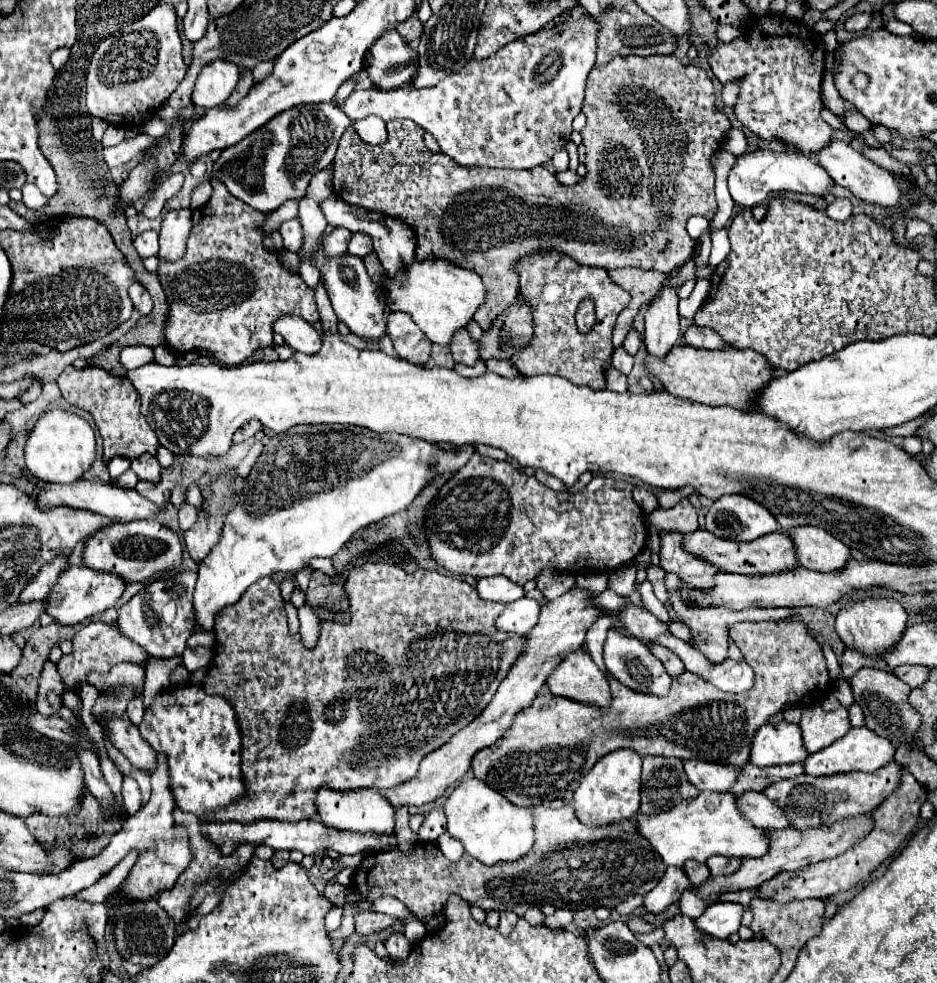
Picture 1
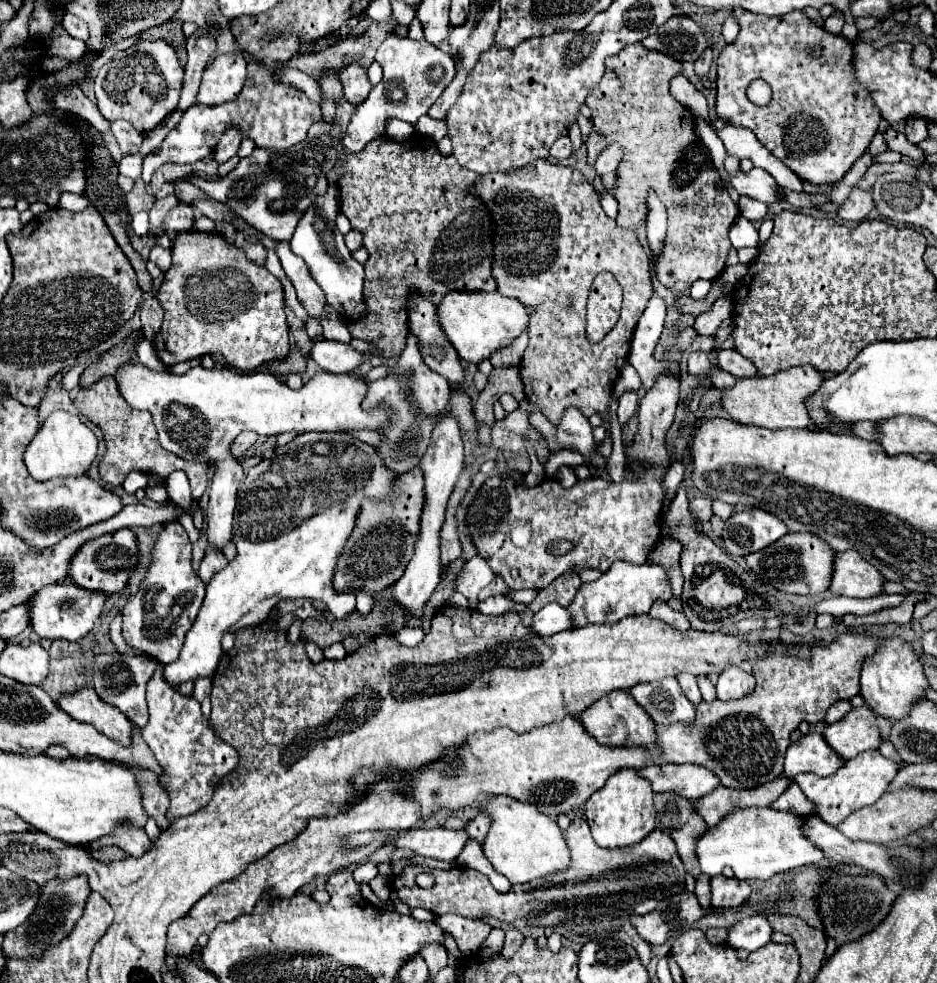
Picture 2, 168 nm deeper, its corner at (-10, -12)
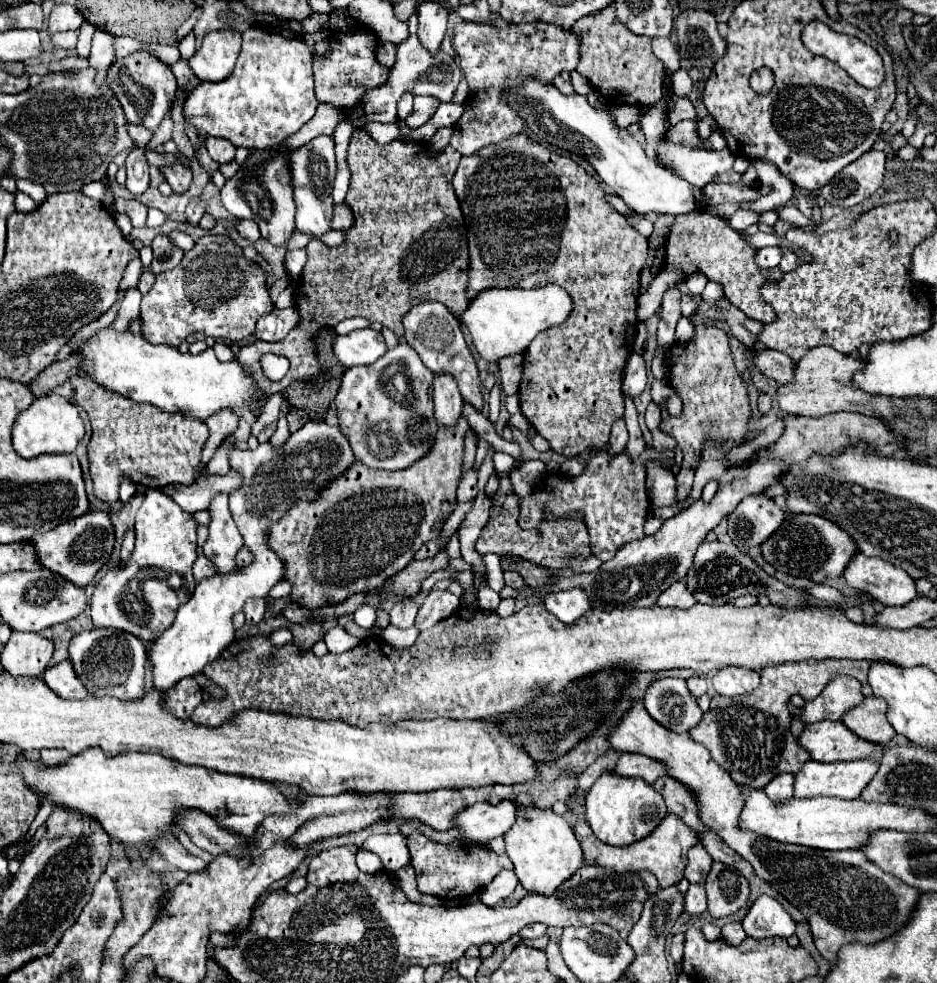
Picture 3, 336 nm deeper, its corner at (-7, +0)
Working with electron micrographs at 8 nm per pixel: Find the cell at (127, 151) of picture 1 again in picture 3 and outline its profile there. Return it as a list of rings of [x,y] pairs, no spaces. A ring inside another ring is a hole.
[[[249,28],[243,32],[243,48],[237,60],[235,72],[225,82],[201,82],[189,94],[183,104],[183,124],[195,128],[203,136],[227,138],[233,146],[253,148],[273,148],[283,140],[293,136],[305,122],[309,122],[317,110],[317,96],[311,72],[311,54],[301,38],[285,40],[277,32]]]

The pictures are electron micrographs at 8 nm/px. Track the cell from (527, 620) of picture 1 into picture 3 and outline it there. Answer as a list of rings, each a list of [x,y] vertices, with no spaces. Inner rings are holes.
[[[579,588],[565,590],[565,592],[551,592],[543,598],[543,606],[555,618],[567,624],[575,622],[579,616],[583,616],[591,608],[587,602],[587,596]]]

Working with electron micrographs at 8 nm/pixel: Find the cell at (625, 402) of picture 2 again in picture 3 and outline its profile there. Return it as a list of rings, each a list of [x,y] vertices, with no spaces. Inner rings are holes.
[[[619,418],[615,420],[613,424],[613,430],[611,430],[611,440],[609,440],[609,450],[611,452],[619,452],[627,446],[627,440],[629,440],[629,434],[627,434],[627,426],[625,426],[625,420]]]

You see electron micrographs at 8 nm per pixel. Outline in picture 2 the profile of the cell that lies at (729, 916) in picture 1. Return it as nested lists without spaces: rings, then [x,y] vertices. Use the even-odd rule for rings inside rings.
[[[754,914],[754,916],[742,918],[738,924],[734,924],[730,928],[728,946],[754,952],[772,940],[772,932],[774,930],[772,930],[768,918],[764,914]]]

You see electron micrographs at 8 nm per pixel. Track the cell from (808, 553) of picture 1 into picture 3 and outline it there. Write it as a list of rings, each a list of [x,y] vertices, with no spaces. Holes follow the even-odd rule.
[[[859,552],[843,570],[843,578],[851,588],[871,594],[883,606],[903,606],[917,594],[913,578],[903,570],[883,558],[869,558]]]

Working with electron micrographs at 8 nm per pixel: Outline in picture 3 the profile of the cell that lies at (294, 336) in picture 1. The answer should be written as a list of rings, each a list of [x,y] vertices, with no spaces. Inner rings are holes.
[[[371,328],[355,330],[347,336],[337,336],[333,342],[333,354],[345,368],[373,364],[385,352],[387,348],[381,332]]]

